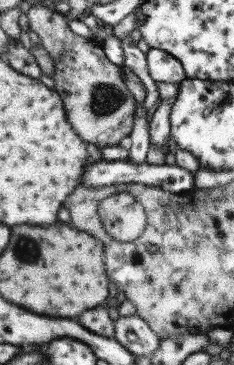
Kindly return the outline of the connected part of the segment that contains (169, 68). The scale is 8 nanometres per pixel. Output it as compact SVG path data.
M150 47L145 55L149 75L156 82L179 83L187 77L182 63L165 50Z

